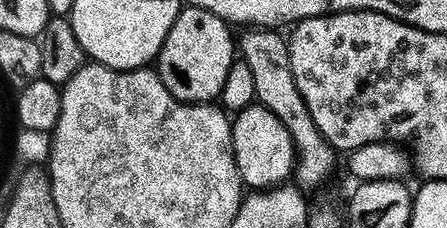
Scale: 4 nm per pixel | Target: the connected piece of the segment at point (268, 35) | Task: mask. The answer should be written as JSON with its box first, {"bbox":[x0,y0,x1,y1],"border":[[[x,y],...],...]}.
{"bbox":[238,30,337,189],"border":[[[244,30],[238,36],[238,52],[250,66],[250,74],[254,77],[254,94],[263,108],[268,108],[286,126],[296,150],[294,180],[301,189],[316,188],[336,168],[337,149],[332,147],[310,118],[310,110],[306,110],[306,102],[302,102],[302,94],[298,94],[298,82],[294,82],[294,70],[290,70],[290,54],[288,41],[276,30]]]}

